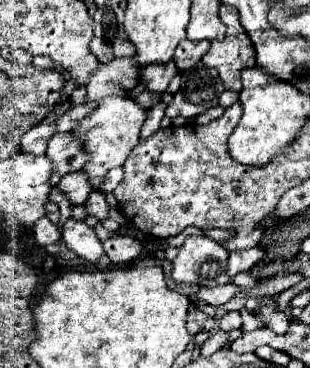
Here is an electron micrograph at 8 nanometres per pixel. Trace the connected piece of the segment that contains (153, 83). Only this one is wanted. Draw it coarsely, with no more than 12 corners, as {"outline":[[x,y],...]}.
{"outline":[[175,60],[149,64],[143,70],[145,88],[165,92],[177,74]]}

